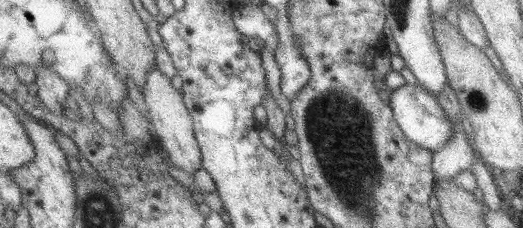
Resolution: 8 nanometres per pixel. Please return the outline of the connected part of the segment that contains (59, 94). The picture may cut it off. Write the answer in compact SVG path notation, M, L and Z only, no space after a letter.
M37 66L34 68L36 73L36 83L38 86L38 97L48 109L54 113L63 113L62 106L67 100L70 86L51 66Z

